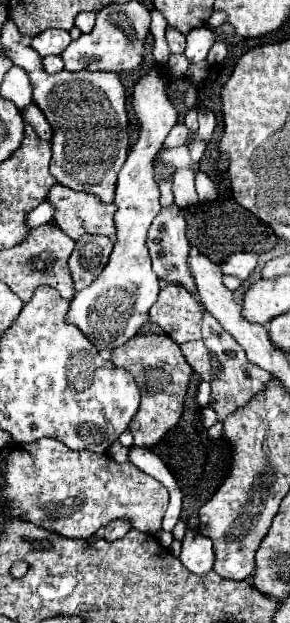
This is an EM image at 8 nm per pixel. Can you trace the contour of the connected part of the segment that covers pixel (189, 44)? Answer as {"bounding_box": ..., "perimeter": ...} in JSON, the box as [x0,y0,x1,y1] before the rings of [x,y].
{"bounding_box":[186,25,216,63],"perimeter":[[[206,25],[206,27],[198,27],[196,31],[190,31],[186,35],[186,57],[190,63],[200,63],[208,57],[210,47],[214,45],[216,35],[214,31]]]}

